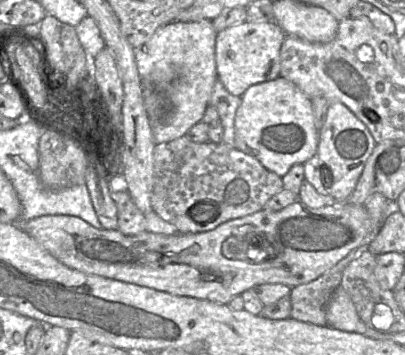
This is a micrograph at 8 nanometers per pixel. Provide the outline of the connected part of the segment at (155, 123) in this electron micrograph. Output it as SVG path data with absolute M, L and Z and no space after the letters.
M212 20L173 21L158 28L143 45L134 48L138 74L145 85L152 85L167 99L164 118L151 120L155 144L169 142L181 136L202 120L214 83L218 80L215 63L217 32Z

